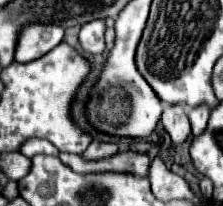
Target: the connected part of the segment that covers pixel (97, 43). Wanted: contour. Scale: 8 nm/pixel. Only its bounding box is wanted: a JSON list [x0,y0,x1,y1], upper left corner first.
[78,19,106,55]

